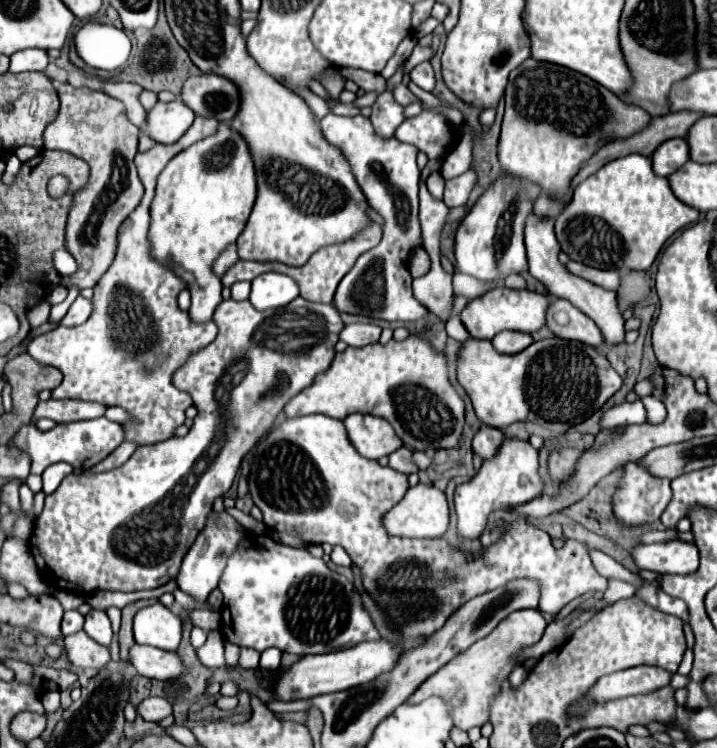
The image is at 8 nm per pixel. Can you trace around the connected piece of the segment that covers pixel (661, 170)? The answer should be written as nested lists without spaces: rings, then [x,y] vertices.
[[[668,139],[668,141],[664,141],[658,147],[658,151],[654,151],[654,155],[650,157],[652,169],[660,177],[672,175],[688,159],[690,159],[690,155],[688,155],[688,143],[684,139]]]

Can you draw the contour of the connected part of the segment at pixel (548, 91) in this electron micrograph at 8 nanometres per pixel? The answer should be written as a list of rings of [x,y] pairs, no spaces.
[[[530,57],[508,79],[498,159],[506,173],[538,183],[542,191],[562,199],[570,179],[596,149],[612,139],[634,135],[648,123],[646,111],[620,103],[612,91],[590,77]]]

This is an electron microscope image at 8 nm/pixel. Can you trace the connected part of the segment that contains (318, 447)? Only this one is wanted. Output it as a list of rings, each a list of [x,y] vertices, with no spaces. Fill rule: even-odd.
[[[308,415],[308,417],[286,419],[282,425],[278,425],[276,429],[272,429],[270,435],[266,435],[266,437],[252,449],[252,455],[254,455],[254,457],[252,457],[252,469],[250,469],[248,487],[250,487],[250,495],[252,495],[254,503],[256,503],[256,507],[258,507],[258,509],[262,511],[262,515],[264,515],[264,523],[266,523],[270,529],[280,531],[280,533],[282,533],[282,531],[296,531],[296,533],[300,531],[302,541],[308,543],[308,545],[314,545],[314,543],[316,543],[316,545],[330,543],[330,545],[340,545],[340,547],[344,547],[346,553],[350,555],[352,563],[358,565],[360,571],[362,571],[362,585],[364,585],[366,593],[368,593],[368,595],[376,601],[376,605],[386,613],[386,619],[388,619],[388,623],[390,623],[390,629],[392,629],[394,633],[400,633],[402,639],[414,639],[414,637],[428,637],[428,635],[432,635],[432,633],[438,631],[438,629],[446,623],[446,619],[448,619],[458,607],[462,607],[468,599],[472,599],[472,597],[476,597],[476,595],[482,595],[482,593],[488,593],[488,591],[492,591],[492,589],[496,589],[496,587],[502,587],[504,583],[508,583],[508,581],[512,581],[512,579],[518,579],[518,577],[532,577],[532,579],[536,579],[536,581],[540,583],[542,595],[540,595],[538,609],[544,611],[544,613],[550,613],[550,615],[558,615],[558,611],[560,611],[566,603],[570,603],[572,599],[580,597],[580,595],[586,593],[586,591],[592,591],[592,589],[596,589],[596,591],[606,591],[606,585],[608,585],[608,583],[606,583],[606,579],[594,569],[594,565],[592,565],[592,561],[590,561],[590,555],[588,555],[588,547],[586,547],[584,543],[570,539],[570,541],[566,543],[564,549],[554,549],[552,543],[550,543],[550,535],[548,535],[546,531],[542,531],[542,529],[532,527],[532,525],[526,523],[524,519],[516,519],[516,521],[504,525],[502,537],[500,537],[496,543],[484,547],[480,555],[468,555],[468,553],[464,553],[464,551],[452,547],[452,545],[446,543],[444,539],[400,539],[400,537],[390,537],[390,535],[384,531],[384,527],[382,527],[382,515],[384,515],[388,509],[392,509],[392,507],[398,503],[398,499],[404,497],[404,493],[408,491],[408,475],[398,473],[398,471],[394,471],[392,467],[382,467],[378,461],[372,461],[372,459],[362,457],[362,455],[354,449],[354,445],[350,443],[344,423],[338,421],[338,419],[324,417],[324,415]]]

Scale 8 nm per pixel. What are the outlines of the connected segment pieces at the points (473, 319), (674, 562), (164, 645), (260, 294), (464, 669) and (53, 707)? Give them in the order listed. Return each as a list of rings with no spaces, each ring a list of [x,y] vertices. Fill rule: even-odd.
[[[496,287],[476,299],[470,299],[468,305],[464,307],[464,311],[460,313],[460,319],[462,319],[464,327],[468,329],[468,333],[476,339],[492,339],[496,333],[500,333],[504,329],[534,333],[536,329],[544,327],[544,315],[546,315],[548,303],[550,303],[548,297],[544,297],[540,293],[532,293],[528,289],[516,291],[516,289],[508,289],[508,287]]]
[[[684,541],[640,545],[632,557],[640,569],[660,575],[688,575],[698,569],[698,549],[694,543]]]
[[[160,601],[134,615],[134,639],[164,651],[176,651],[182,639],[182,621]]]
[[[270,271],[266,275],[258,275],[252,281],[250,303],[260,311],[284,307],[296,297],[298,297],[298,285],[284,273]]]
[[[522,609],[514,611],[506,619],[498,623],[498,627],[484,637],[482,641],[476,641],[464,655],[458,655],[454,663],[448,663],[438,673],[434,673],[430,679],[426,679],[418,691],[408,699],[408,703],[420,703],[428,699],[430,695],[444,695],[444,697],[458,697],[464,699],[464,703],[454,711],[454,725],[468,731],[470,727],[482,727],[490,719],[490,703],[500,693],[502,681],[508,679],[513,669],[521,664],[517,661],[522,649],[538,643],[542,639],[542,633],[546,629],[546,619],[538,609]]]
[[[47,692],[41,696],[46,713],[52,713],[61,708],[60,692]]]

